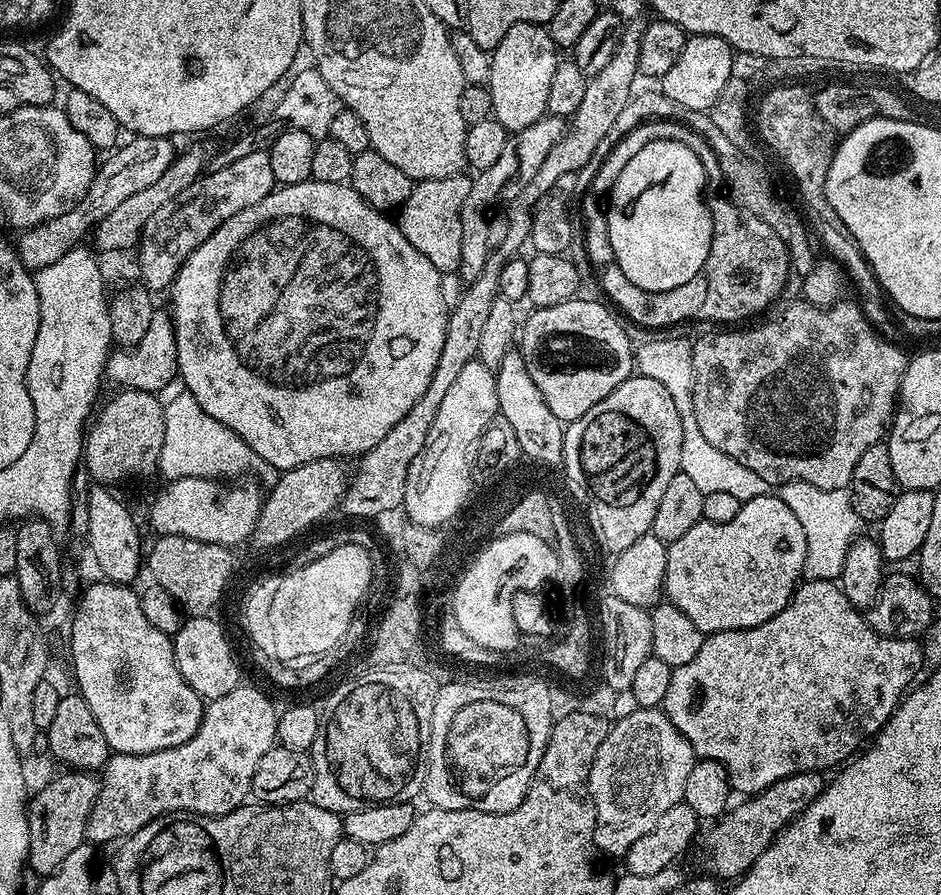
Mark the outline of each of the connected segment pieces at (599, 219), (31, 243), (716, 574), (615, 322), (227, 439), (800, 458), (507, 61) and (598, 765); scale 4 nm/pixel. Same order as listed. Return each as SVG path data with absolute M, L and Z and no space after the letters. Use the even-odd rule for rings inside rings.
M650 120L641 122L634 128L629 128L627 132L619 137L620 140L608 153L603 153L604 161L600 165L595 165L596 173L592 176L592 181L588 184L588 193L584 196L584 248L588 251L588 260L600 271L600 284L604 287L604 292L609 296L607 299L625 317L629 316L629 321L637 325L638 321L644 320L644 295L631 287L628 280L621 275L622 270L614 258L614 246L610 246L610 234L608 233L608 213L606 211L606 195L611 193L614 182L618 180L618 174L622 174L624 167L638 154L638 150L643 150L650 142L682 142L682 146L690 146L694 154L702 162L705 170L716 170L719 166L719 158L714 154L711 146L705 142L700 135L683 122L675 120Z
M136 136L129 144L121 143L111 153L108 161L101 163L96 169L96 177L92 179L90 190L76 207L71 208L66 214L50 218L46 222L36 224L34 227L21 231L18 251L20 261L30 270L39 270L50 266L50 262L58 262L58 258L66 255L70 249L77 247L84 235L91 233L106 214L111 214L115 208L126 198L138 194L145 186L150 186L159 176L166 171L172 160L178 155L173 141L166 136Z
M779 494L750 498L741 503L738 514L730 522L715 524L701 520L687 534L668 545L664 596L667 603L678 606L698 630L705 634L726 630L746 630L770 622L786 602L790 602L804 575L806 533L798 517Z
M577 298L558 306L538 308L529 311L528 321L525 324L523 321L518 332L518 351L530 378L534 378L534 386L542 390L546 406L550 406L557 418L565 422L582 418L590 406L598 406L602 398L610 395L634 372L634 344L628 341L628 332L620 325L621 317L607 303L604 304Z
M186 390L164 404L164 421L166 422L166 438L162 438L162 454L160 455L159 475L171 482L181 478L206 478L225 482L244 478L247 472L253 472L261 485L271 486L280 481L280 472L270 466L234 430L222 426L218 418L210 418L202 406ZM264 483L264 484L263 484Z
M840 301L830 308L816 308L813 304L805 304L797 302L792 304L785 310L781 316L776 316L773 320L768 320L765 324L756 324L753 328L744 328L741 332L712 332L709 336L695 337L692 345L692 397L694 398L694 418L698 418L698 430L702 430L702 438L706 438L706 442L710 442L710 446L722 450L722 454L726 454L730 458L734 458L738 462L742 462L742 466L746 466L750 470L754 470L754 474L758 474L769 484L769 486L779 486L781 484L793 484L795 480L802 482L810 482L810 486L818 486L822 490L838 490L839 488L848 488L852 482L854 474L854 466L858 466L858 458L862 458L862 454L866 454L866 450L870 450L870 446L881 443L885 439L886 433L889 431L890 425L898 411L898 397L900 395L900 383L904 377L904 372L908 368L909 357L901 351L893 351L888 348L887 344L880 343L872 332L869 332L868 325L861 320L859 312L855 309L847 308L847 304Z
M518 22L510 26L510 30L506 30L506 34L500 39L500 44L491 53L486 87L492 99L492 115L509 134L526 130L526 126L538 122L546 115L550 98L550 81L554 78L557 63L558 49L545 25Z
M637 708L626 718L617 719L609 727L606 738L602 738L588 775L596 811L597 849L605 857L623 858L642 834L650 834L658 818L670 806L683 801L686 778L694 770L697 759L690 742L686 742L660 708Z

